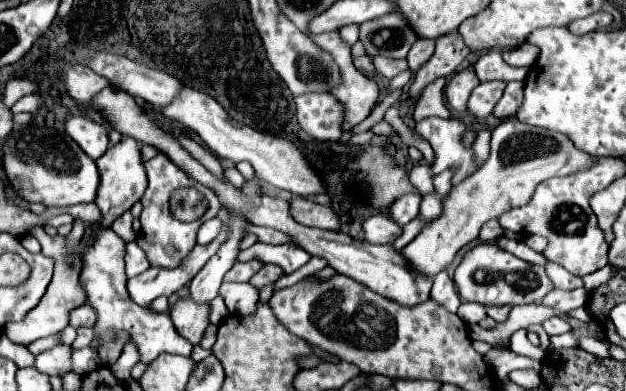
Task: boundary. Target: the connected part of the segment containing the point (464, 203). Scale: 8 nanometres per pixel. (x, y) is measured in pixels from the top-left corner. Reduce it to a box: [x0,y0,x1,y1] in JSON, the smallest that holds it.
[400,119,592,279]

